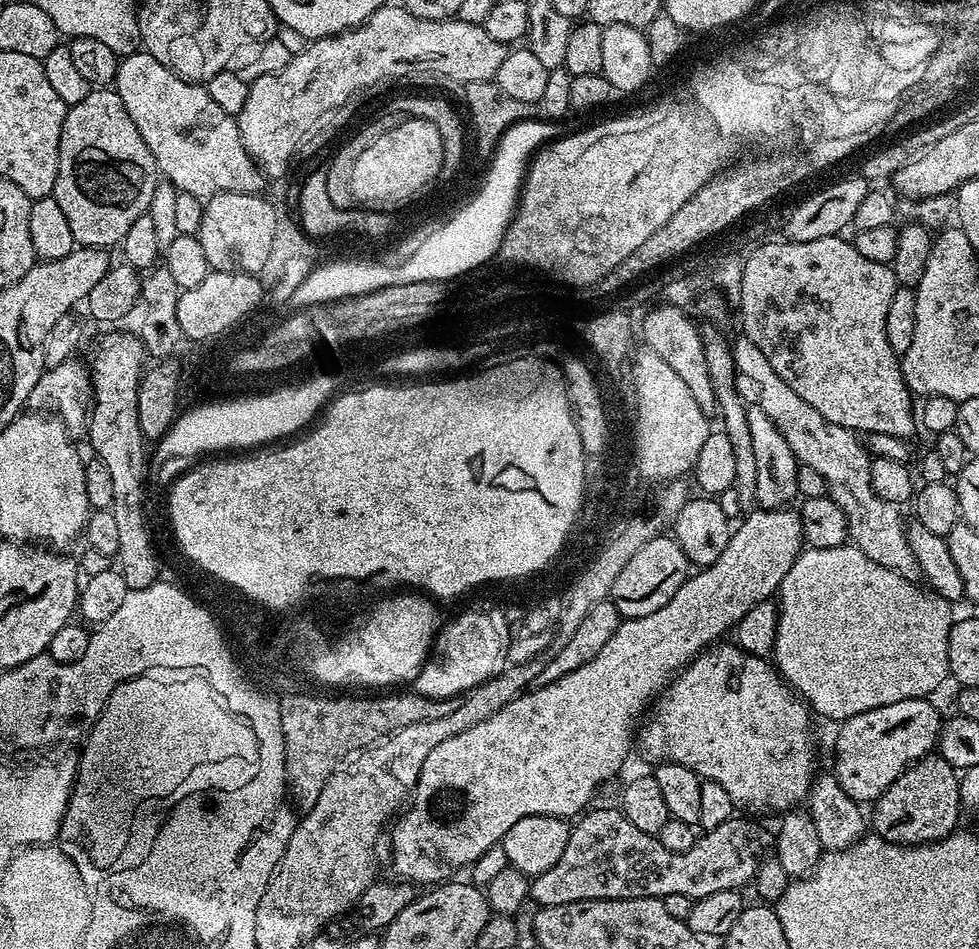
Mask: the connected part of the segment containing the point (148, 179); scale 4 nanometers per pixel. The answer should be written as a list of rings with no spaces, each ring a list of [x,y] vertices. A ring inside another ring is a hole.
[[[108,86],[97,87],[89,90],[82,102],[69,107],[68,113],[64,115],[58,150],[58,178],[54,182],[52,196],[62,209],[62,214],[66,214],[70,234],[74,234],[79,247],[112,250],[120,245],[134,218],[147,213],[157,183],[158,171],[154,154],[143,141],[130,114],[126,114],[126,106],[122,106],[122,98],[118,98],[115,90]]]

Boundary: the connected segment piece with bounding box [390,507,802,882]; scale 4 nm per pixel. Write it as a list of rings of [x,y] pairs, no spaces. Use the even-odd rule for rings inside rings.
[[[787,507],[776,511],[749,511],[735,525],[734,534],[730,538],[726,550],[722,550],[722,558],[718,562],[714,562],[711,568],[701,568],[696,577],[688,578],[685,584],[681,586],[680,592],[674,594],[674,598],[670,602],[666,602],[666,606],[662,610],[654,610],[654,614],[649,616],[627,617],[618,626],[615,634],[610,637],[610,642],[606,642],[606,646],[602,646],[602,650],[598,650],[598,654],[594,654],[594,658],[590,658],[590,662],[586,662],[586,666],[578,666],[576,672],[562,674],[560,680],[521,692],[509,704],[502,706],[502,710],[490,714],[490,718],[462,730],[462,734],[454,734],[454,738],[446,738],[446,742],[442,742],[442,746],[438,746],[430,754],[426,754],[426,762],[422,762],[422,774],[418,774],[416,791],[412,793],[410,803],[403,809],[402,815],[390,828],[390,836],[392,832],[393,872],[391,875],[401,881],[432,880],[428,882],[444,882],[449,879],[448,872],[458,871],[463,864],[474,863],[479,856],[487,854],[488,848],[494,847],[495,844],[497,847],[498,842],[504,839],[504,832],[510,830],[510,826],[514,822],[518,822],[520,816],[542,814],[543,816],[572,818],[576,808],[582,807],[584,800],[591,798],[592,791],[599,784],[606,783],[608,776],[615,774],[616,768],[623,766],[624,752],[630,751],[631,748],[633,751],[634,728],[632,732],[632,720],[638,719],[637,721],[639,721],[641,719],[640,711],[644,707],[647,709],[659,697],[666,687],[666,682],[671,681],[674,674],[679,673],[681,667],[689,663],[691,657],[700,655],[713,642],[719,641],[721,639],[720,632],[726,631],[727,628],[729,631],[730,626],[736,625],[742,618],[742,614],[746,614],[746,610],[754,607],[759,600],[769,599],[770,594],[777,591],[778,586],[784,580],[784,576],[790,574],[790,566],[794,566],[797,556],[802,551],[800,518],[795,511],[790,511]]]

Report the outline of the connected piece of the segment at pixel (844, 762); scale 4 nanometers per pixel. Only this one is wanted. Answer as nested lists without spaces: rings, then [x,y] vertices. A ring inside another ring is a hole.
[[[931,699],[903,700],[854,714],[836,732],[836,769],[840,788],[857,802],[875,802],[887,787],[916,760],[937,747],[942,715]]]

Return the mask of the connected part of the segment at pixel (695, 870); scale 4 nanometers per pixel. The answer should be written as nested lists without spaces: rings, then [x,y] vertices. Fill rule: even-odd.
[[[617,807],[600,808],[588,813],[571,829],[566,849],[554,866],[544,874],[531,879],[529,899],[537,907],[560,906],[569,902],[590,900],[621,900],[622,898],[654,897],[664,899],[668,894],[685,894],[694,902],[720,890],[738,890],[755,879],[756,868],[768,849],[774,844],[773,833],[748,818],[733,816],[721,826],[703,831],[697,841],[684,852],[667,850],[659,837],[654,837],[636,829],[621,814]]]

